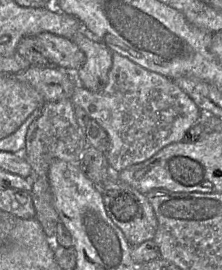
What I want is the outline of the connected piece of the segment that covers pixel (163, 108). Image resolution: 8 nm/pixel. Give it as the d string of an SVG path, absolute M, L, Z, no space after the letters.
M116 52L112 53L112 67L104 89L100 92L92 92L77 84L71 101L106 131L109 137L106 159L114 173L150 159L169 144L183 141L186 132L202 117L202 112L194 101L176 85L173 79L149 71Z

